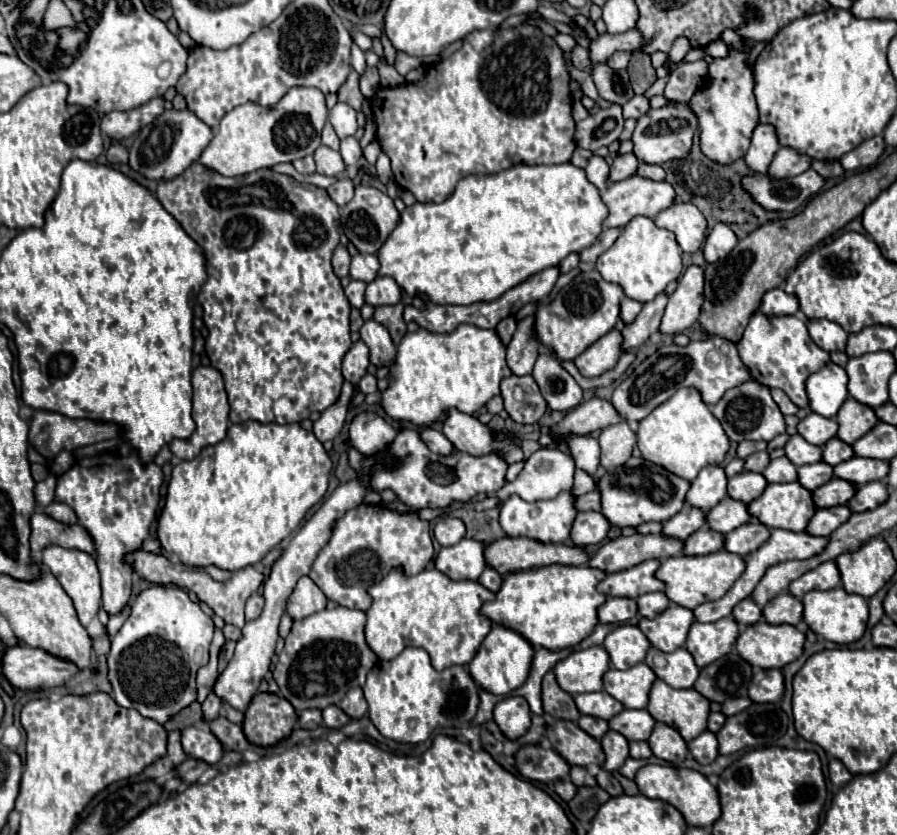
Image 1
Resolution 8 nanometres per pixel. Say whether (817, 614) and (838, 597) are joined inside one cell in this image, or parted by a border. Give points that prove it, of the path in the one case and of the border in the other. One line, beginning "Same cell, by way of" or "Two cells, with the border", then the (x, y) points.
Same cell, by way of (815, 612), (827, 597)

